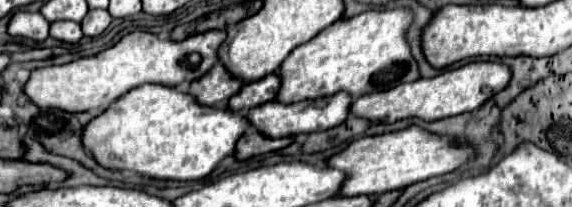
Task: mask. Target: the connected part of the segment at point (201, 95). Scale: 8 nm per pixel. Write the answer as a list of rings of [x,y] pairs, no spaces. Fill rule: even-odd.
[[[215,63],[209,73],[199,77],[199,81],[191,81],[187,93],[191,93],[201,105],[215,107],[227,103],[227,99],[233,97],[241,87],[243,85],[231,77],[221,63]]]

